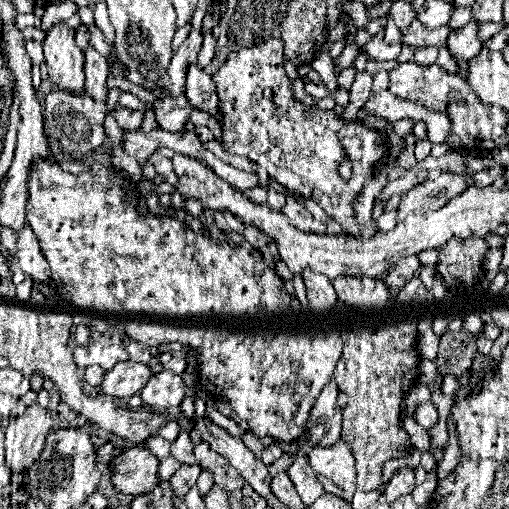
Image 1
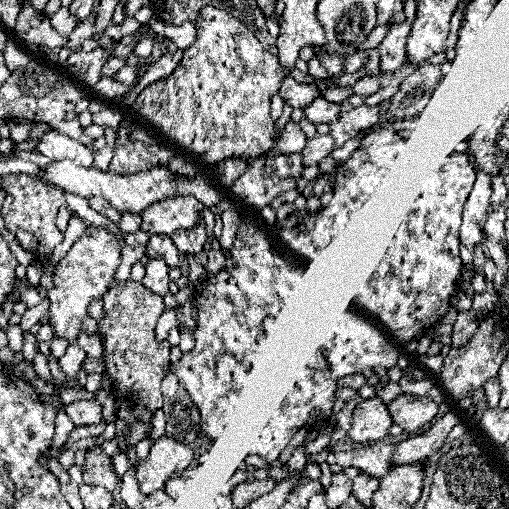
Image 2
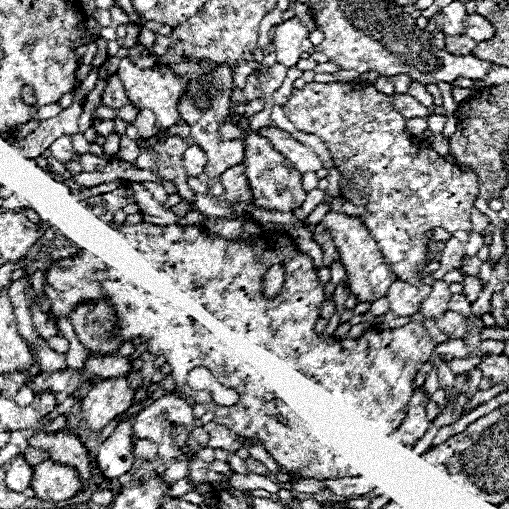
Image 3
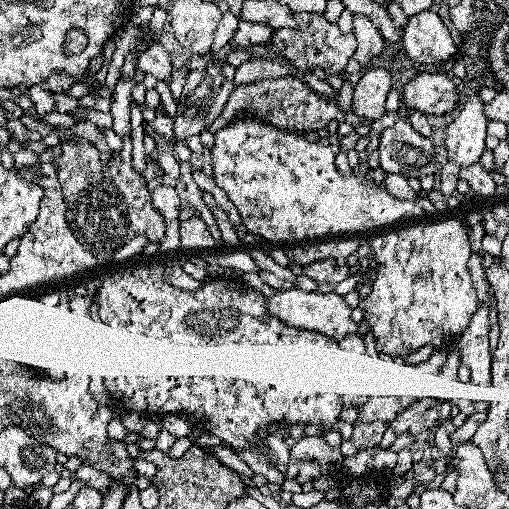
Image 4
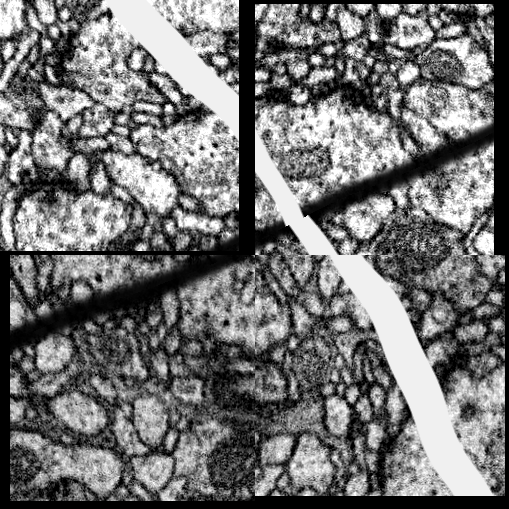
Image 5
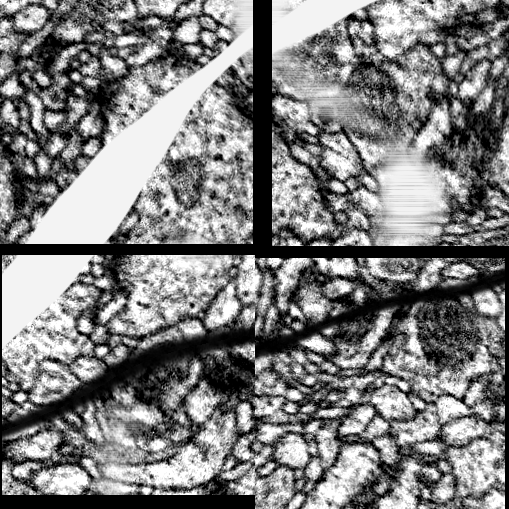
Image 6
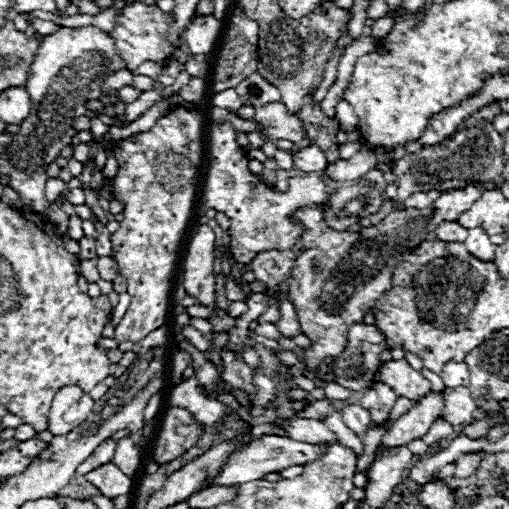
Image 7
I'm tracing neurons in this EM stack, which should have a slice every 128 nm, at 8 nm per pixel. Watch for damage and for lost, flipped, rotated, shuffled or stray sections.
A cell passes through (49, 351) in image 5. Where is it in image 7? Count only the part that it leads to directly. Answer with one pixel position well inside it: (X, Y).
(305, 429)

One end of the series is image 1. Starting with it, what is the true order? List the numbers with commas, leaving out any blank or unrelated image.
1, 2, 3, 4, 5, 6, 7

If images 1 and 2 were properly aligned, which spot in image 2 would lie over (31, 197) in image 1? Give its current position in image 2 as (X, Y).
(475, 166)

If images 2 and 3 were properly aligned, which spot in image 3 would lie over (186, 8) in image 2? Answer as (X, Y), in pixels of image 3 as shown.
(472, 131)

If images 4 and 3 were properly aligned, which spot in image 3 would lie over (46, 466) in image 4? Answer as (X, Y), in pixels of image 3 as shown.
(414, 4)

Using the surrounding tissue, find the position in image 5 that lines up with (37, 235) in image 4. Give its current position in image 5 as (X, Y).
(470, 220)

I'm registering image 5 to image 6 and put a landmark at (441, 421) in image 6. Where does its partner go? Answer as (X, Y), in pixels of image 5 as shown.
(153, 480)

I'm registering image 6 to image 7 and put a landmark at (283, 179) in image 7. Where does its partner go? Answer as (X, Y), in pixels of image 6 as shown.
(347, 212)

